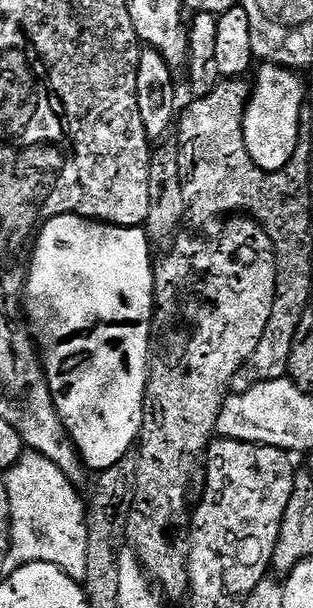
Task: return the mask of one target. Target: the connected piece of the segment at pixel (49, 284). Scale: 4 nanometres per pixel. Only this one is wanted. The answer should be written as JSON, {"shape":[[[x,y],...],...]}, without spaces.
{"shape":[[[55,216],[40,225],[30,252],[22,307],[32,339],[42,353],[54,406],[85,465],[92,470],[114,466],[114,462],[129,455],[144,425],[144,392],[148,389],[152,314],[156,306],[152,251],[143,227],[120,228],[86,216]]]}

